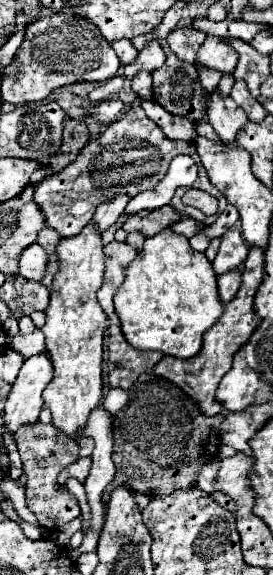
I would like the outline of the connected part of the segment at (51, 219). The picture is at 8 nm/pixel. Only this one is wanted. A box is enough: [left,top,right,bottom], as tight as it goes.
[33,102,219,238]

